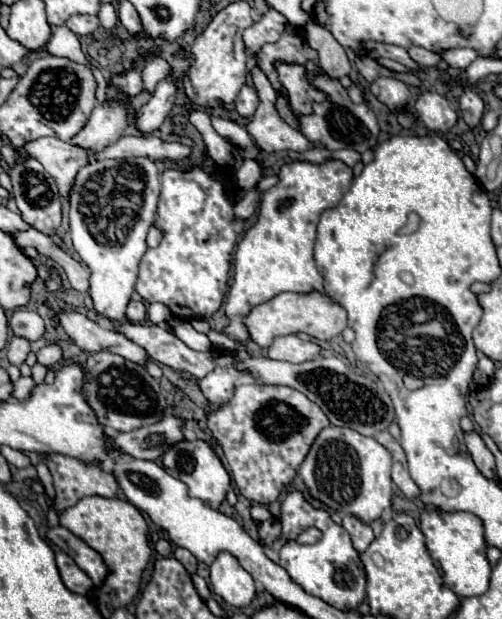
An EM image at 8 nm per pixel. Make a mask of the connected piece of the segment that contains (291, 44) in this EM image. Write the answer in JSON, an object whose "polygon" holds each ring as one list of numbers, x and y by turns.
{"polygon":[[286,31,276,43,264,45,260,49,260,53,256,55,260,69,268,75,268,79,272,81,274,89,280,89,280,83,276,79,276,69,274,63,276,61,284,61,284,63,300,63,304,65,308,59,316,61,316,51,312,51,304,39,304,35,292,35,290,31]]}

